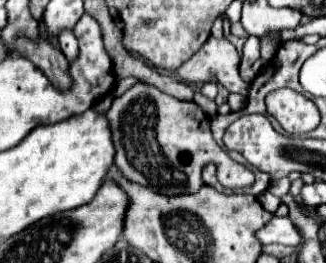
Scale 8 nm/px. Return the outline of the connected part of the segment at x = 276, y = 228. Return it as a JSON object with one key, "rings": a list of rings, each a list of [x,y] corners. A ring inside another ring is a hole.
{"rings":[[[274,217],[266,227],[262,227],[256,237],[268,245],[268,243],[282,243],[282,245],[294,245],[298,247],[302,243],[302,235],[298,227],[290,221],[290,217]]]}

